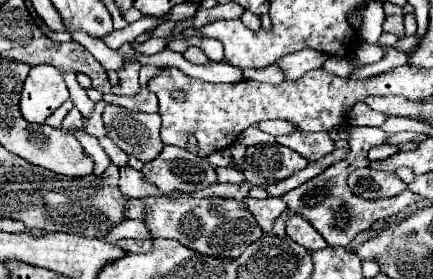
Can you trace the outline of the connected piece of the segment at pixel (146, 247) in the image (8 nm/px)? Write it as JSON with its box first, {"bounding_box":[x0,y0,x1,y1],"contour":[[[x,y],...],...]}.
{"bounding_box":[115,239,153,253],"contour":[[[123,239],[115,243],[119,249],[129,251],[129,253],[149,253],[153,249],[153,241],[137,241],[137,239]]]}

